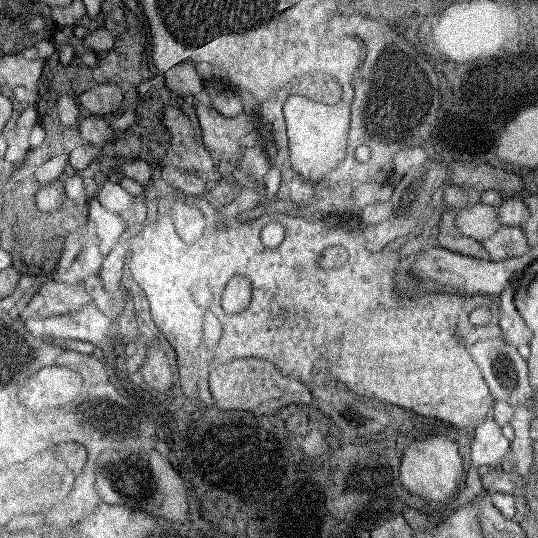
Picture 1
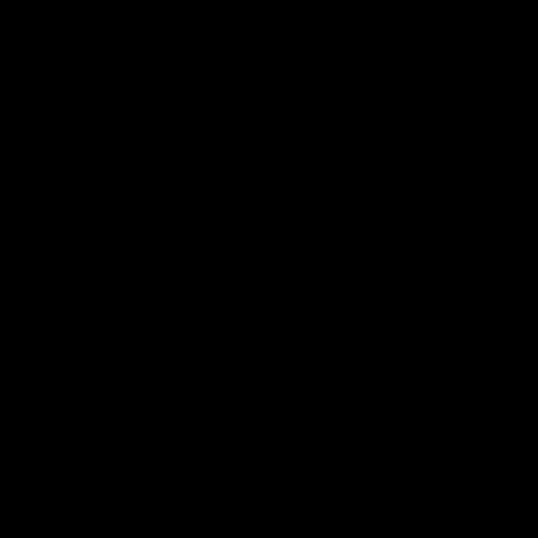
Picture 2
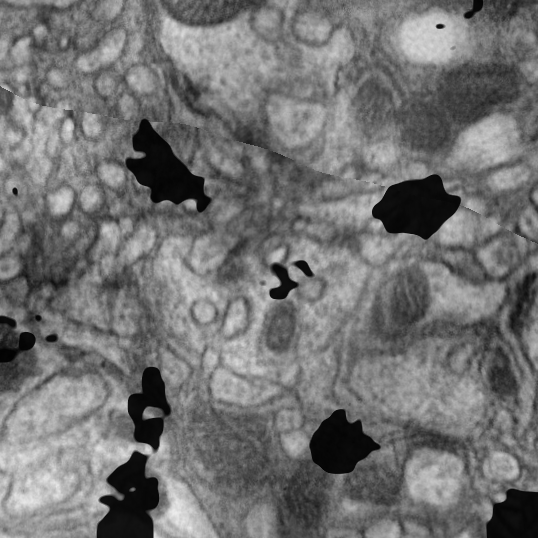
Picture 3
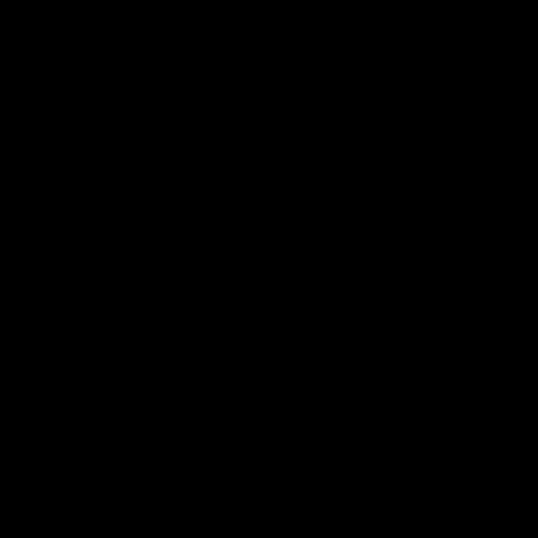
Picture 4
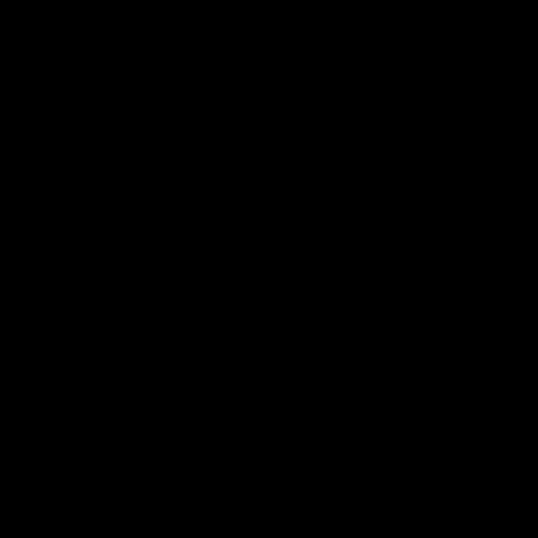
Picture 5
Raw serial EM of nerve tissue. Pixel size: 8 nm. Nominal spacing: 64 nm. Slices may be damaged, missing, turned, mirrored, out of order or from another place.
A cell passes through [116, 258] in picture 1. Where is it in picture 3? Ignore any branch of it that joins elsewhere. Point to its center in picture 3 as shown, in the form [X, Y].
[139, 245]

